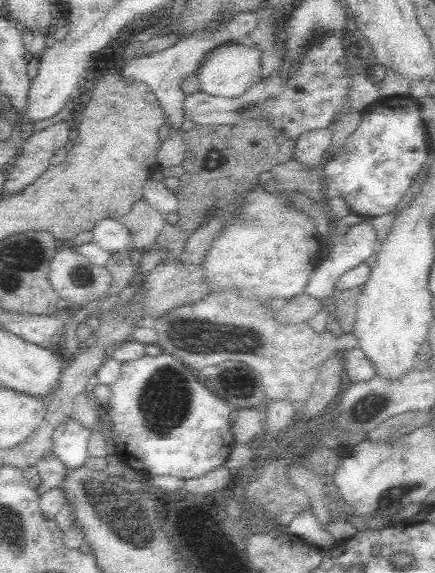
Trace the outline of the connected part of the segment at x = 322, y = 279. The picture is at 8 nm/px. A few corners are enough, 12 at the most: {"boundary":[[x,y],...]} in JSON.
{"boundary":[[372,224],[350,227],[305,287],[324,298],[350,269],[372,259],[380,242]]}

